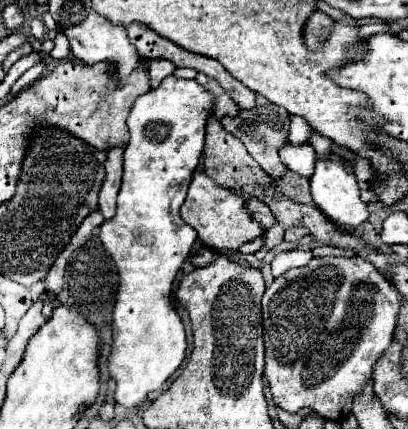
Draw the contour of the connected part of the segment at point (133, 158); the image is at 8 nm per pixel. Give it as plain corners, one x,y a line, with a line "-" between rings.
174,75
166,77
158,89
150,89
140,95
130,109
128,115
128,131
130,141
124,149
124,177
122,189
118,193
118,211
114,219
104,221
100,227
100,241
104,249
112,255
118,275
120,287
114,305
114,345
108,361
108,369
112,379
116,381
116,403
124,407
140,405
150,391
156,391
164,385
164,381
182,365
186,359
186,333
180,321
180,315
172,307
170,293
172,283
182,269
182,263
192,251
196,241
196,231
186,225
180,217
180,207
186,199
186,191
192,179
194,169
200,163
200,155
204,149
206,123
214,109
214,95
198,85
196,79
178,79

